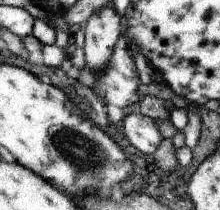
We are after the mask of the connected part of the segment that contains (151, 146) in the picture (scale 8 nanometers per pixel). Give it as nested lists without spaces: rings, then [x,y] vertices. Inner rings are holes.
[[[132,112],[121,120],[123,133],[134,147],[146,155],[156,151],[163,137],[152,118]]]

